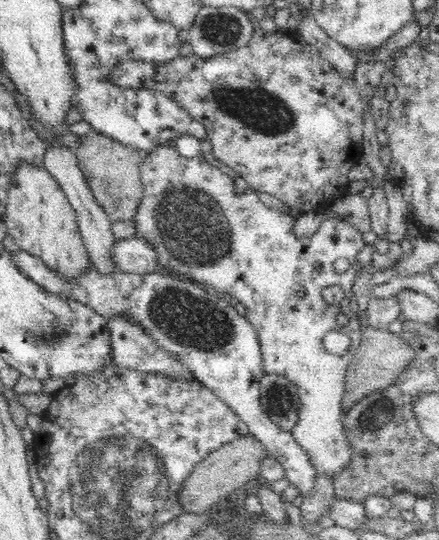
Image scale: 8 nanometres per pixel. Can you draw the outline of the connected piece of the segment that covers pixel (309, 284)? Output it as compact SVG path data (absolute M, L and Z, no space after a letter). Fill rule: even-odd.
M158 147L149 153L150 154L141 164L140 178L144 190L143 199L141 204L139 204L137 214L135 214L135 218L133 218L132 221L133 229L135 229L135 234L133 234L133 236L147 239L147 241L153 245L156 252L159 254L160 269L162 269L162 272L167 272L187 280L195 281L200 285L205 285L215 293L223 294L233 302L241 302L246 306L245 317L249 319L251 325L255 327L257 335L259 335L261 357L263 357L263 373L283 375L285 378L293 381L295 386L297 386L297 393L299 393L301 406L299 406L299 420L297 420L297 424L295 424L293 430L291 430L292 435L299 445L303 447L303 450L307 451L311 464L315 467L316 476L321 476L322 474L323 476L334 477L335 474L339 474L339 472L351 462L351 454L353 454L351 441L349 441L349 437L347 437L345 431L343 431L343 418L345 412L343 412L342 403L347 366L349 366L349 362L351 362L353 355L357 352L357 347L360 345L362 339L362 326L356 315L349 308L349 302L355 299L355 295L353 295L353 282L355 282L355 278L357 278L357 273L361 273L364 270L364 265L357 260L357 255L363 250L363 246L366 245L363 240L363 233L360 233L353 225L349 224L349 221L347 220L326 218L321 223L319 230L317 230L313 236L299 238L293 232L296 221L294 217L282 213L280 209L265 206L258 198L257 191L253 190L251 187L241 185L239 181L230 178L226 173L221 172L219 168L208 164L201 156L185 158L177 152L175 147ZM340 258L345 258L350 263L349 269L346 272L343 272L343 274L337 274L333 267L335 261ZM318 263L321 266L320 269L316 268ZM333 285L342 285L342 289L345 291L345 298L343 298L341 302L337 302L337 304L327 304L323 298L322 292L325 287ZM341 312L351 318L346 326L341 326L336 321L337 315L341 314ZM329 330L338 330L339 332L343 332L343 334L348 334L350 336L351 346L345 354L331 354L331 352L327 352L327 349L323 347L323 336L325 336Z

